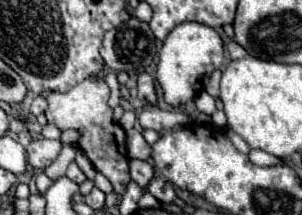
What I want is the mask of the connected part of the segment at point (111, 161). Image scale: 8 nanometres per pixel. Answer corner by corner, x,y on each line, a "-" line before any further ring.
86,78
84,82
76,84
68,92
46,92
48,110
44,112
48,124
58,126
60,130
76,128
80,132
78,148
88,156
96,170
100,170
114,186
116,194
124,194
126,184
130,182
130,168
128,168
128,152
126,152
126,134
122,126
112,120
112,108
106,104
110,96
110,88
104,78

